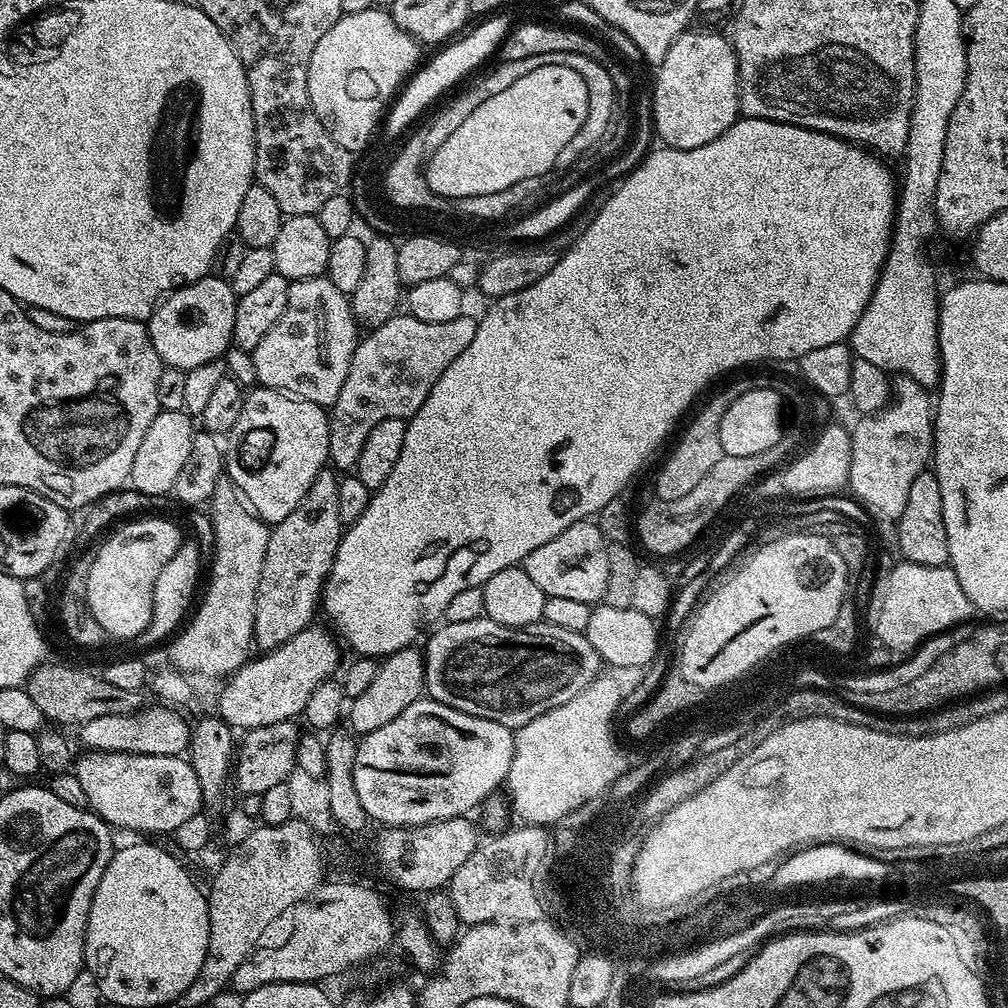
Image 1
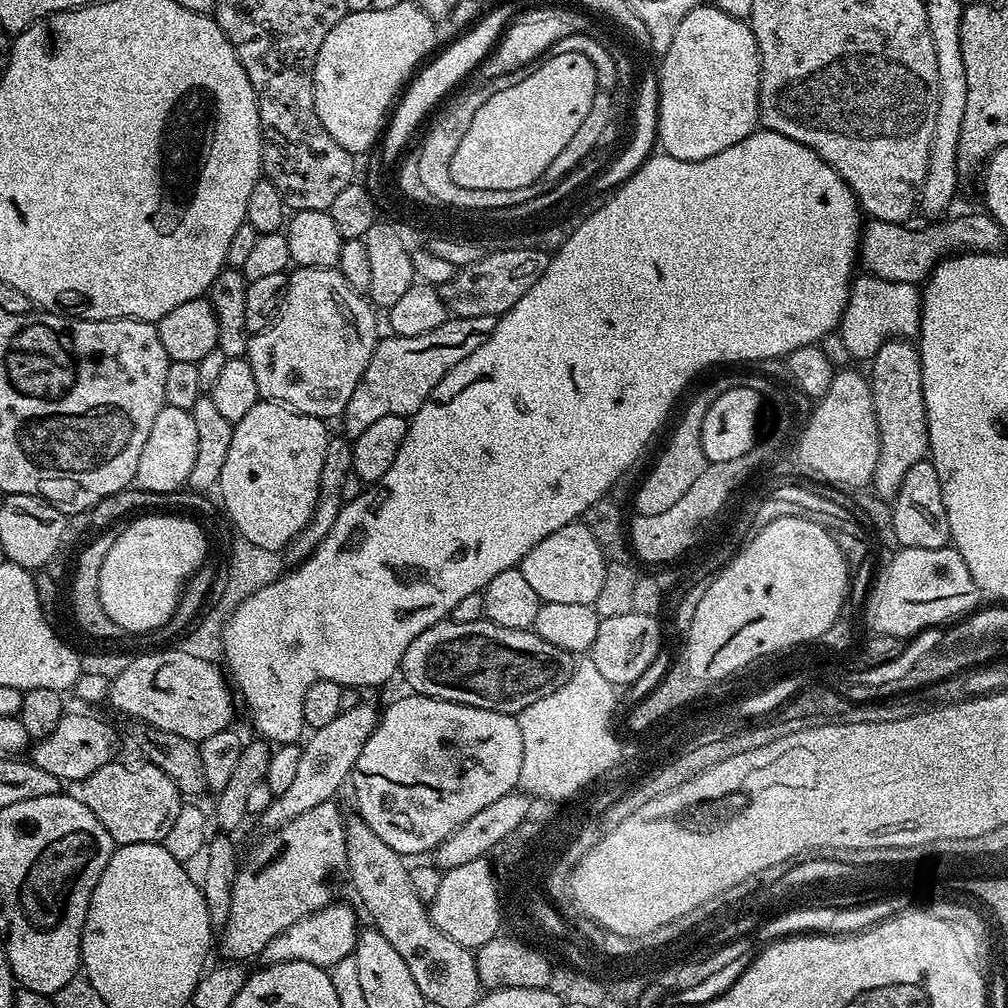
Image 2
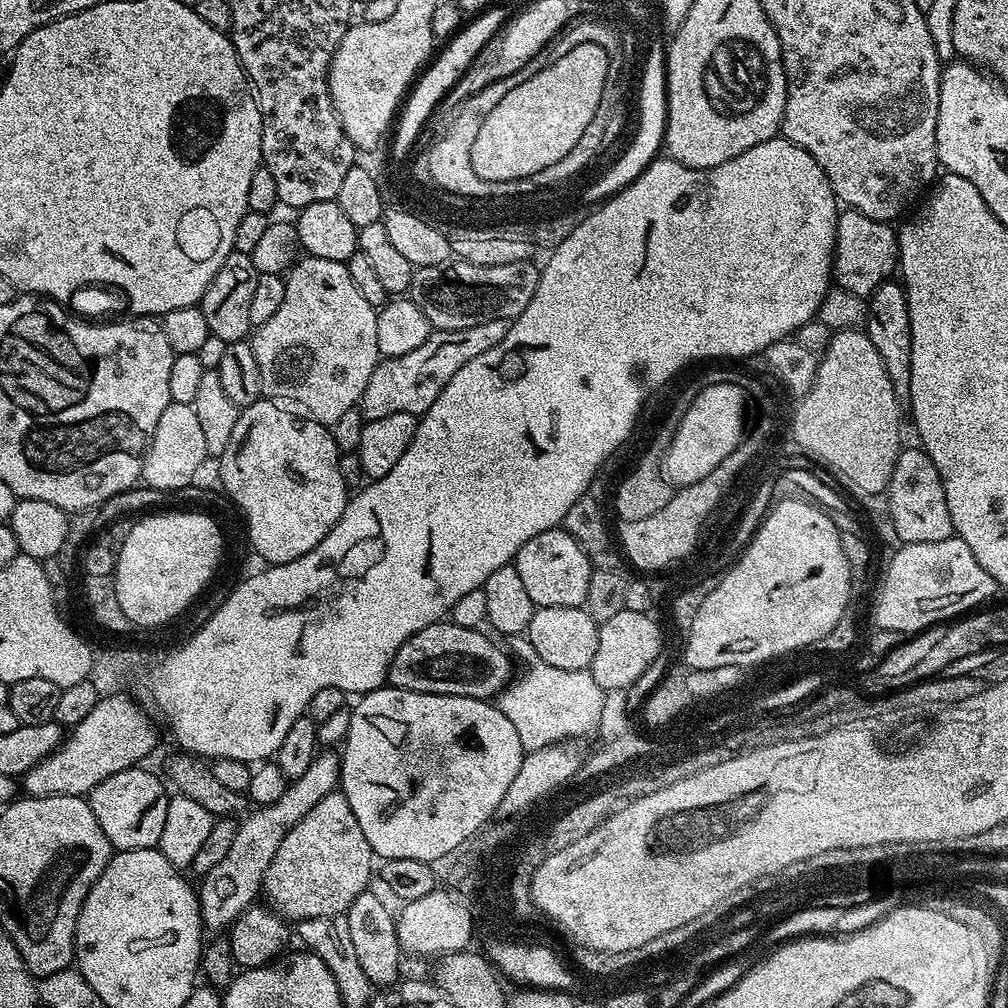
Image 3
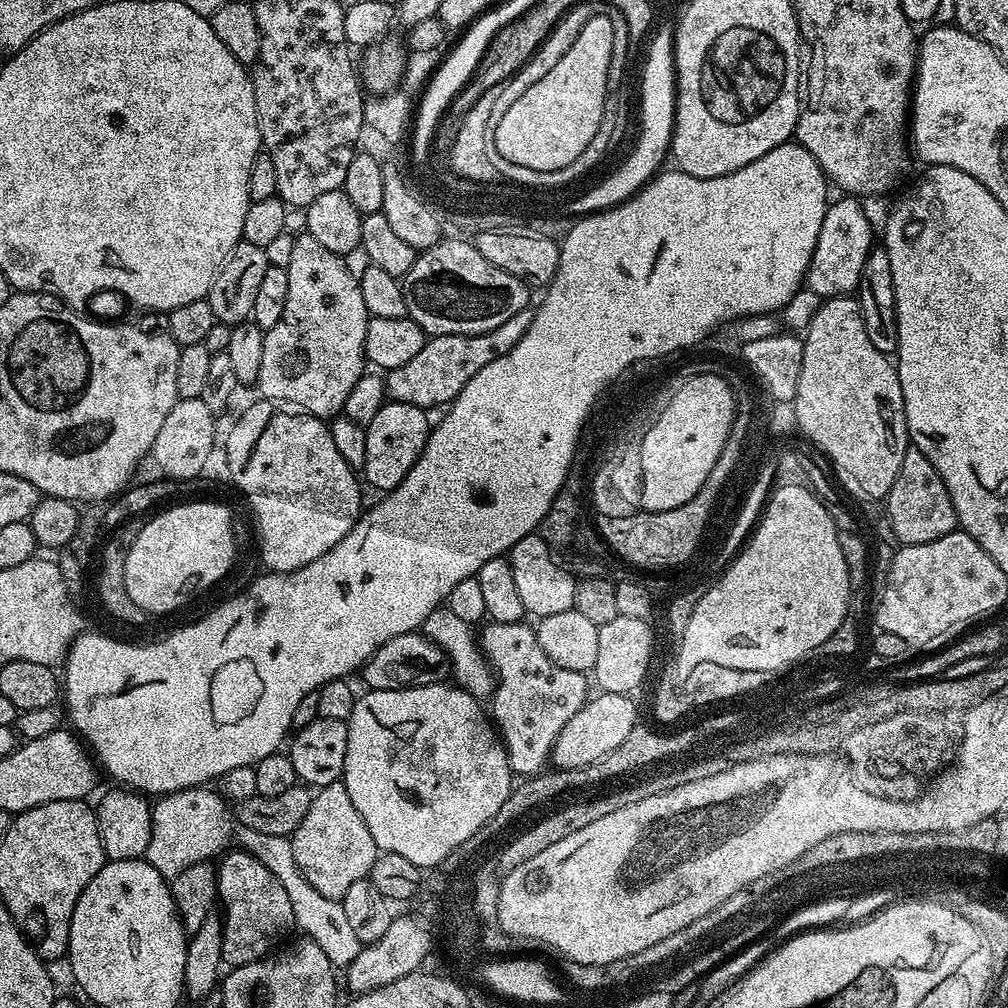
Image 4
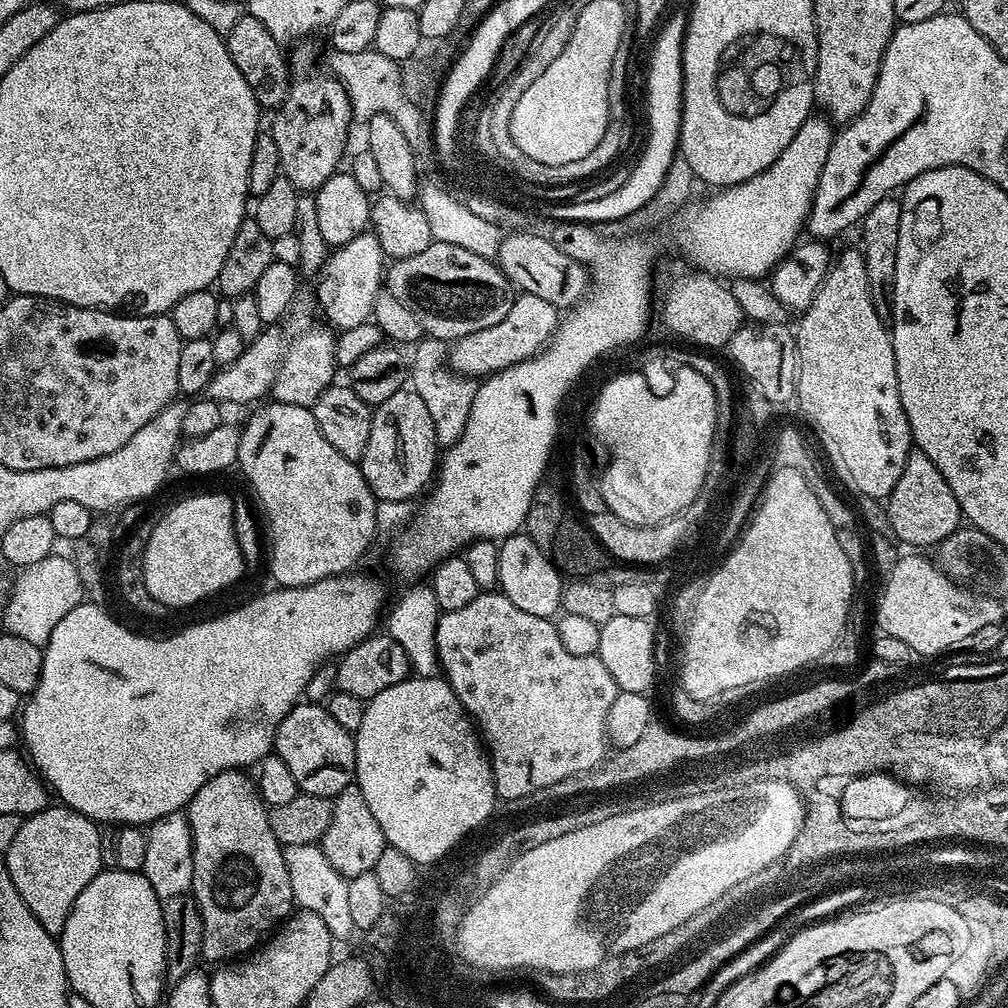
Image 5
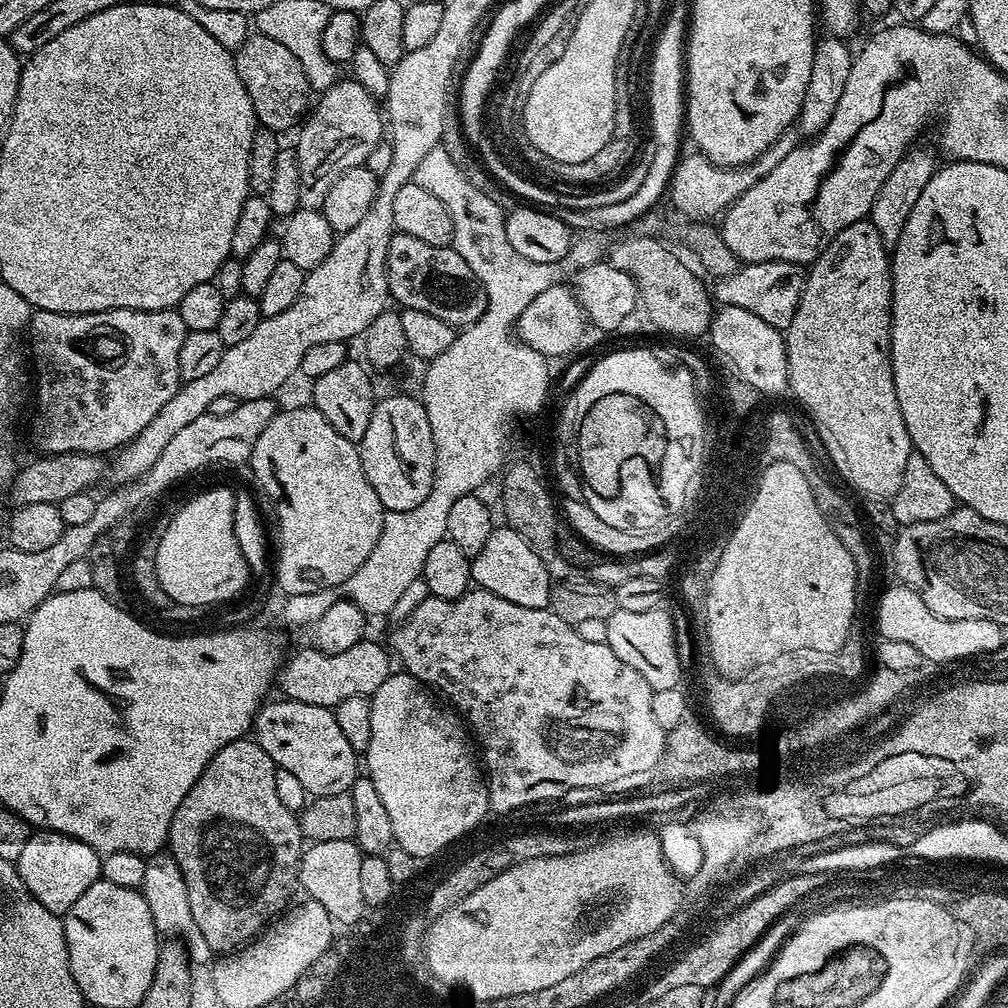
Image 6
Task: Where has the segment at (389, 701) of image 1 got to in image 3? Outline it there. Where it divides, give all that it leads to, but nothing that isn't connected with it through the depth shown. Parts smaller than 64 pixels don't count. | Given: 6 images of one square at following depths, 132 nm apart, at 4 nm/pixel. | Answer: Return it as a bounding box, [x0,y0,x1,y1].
[198,751,341,933]

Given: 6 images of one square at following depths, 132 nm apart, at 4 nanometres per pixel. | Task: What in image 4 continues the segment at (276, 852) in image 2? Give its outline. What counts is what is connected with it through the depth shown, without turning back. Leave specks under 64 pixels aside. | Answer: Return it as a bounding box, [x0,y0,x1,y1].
[290,782,378,900]

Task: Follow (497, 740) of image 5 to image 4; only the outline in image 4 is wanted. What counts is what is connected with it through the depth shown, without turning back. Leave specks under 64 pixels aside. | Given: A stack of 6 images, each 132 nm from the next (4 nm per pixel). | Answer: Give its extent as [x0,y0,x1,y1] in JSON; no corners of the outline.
[478,622,589,778]

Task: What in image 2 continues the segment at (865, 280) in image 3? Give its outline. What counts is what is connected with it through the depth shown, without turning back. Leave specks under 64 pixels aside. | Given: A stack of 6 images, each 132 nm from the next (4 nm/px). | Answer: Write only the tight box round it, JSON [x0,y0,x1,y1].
[859,212,1005,285]

